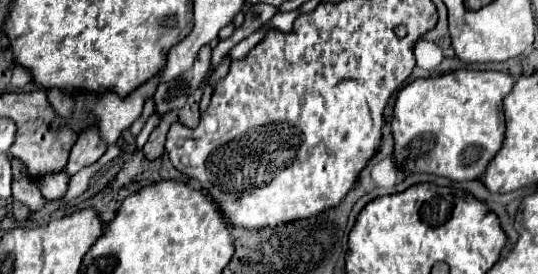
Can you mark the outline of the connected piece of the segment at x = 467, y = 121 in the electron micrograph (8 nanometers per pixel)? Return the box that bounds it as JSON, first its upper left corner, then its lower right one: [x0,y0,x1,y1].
[393,70,515,182]

